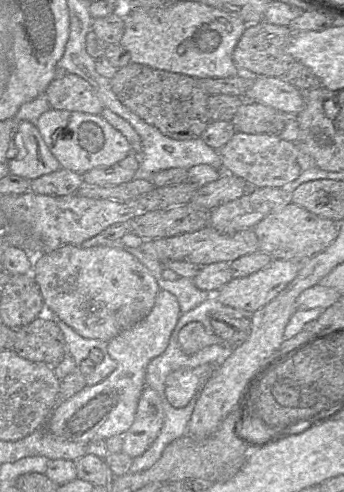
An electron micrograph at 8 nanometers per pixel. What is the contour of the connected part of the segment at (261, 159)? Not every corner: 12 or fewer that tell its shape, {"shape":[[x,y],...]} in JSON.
{"shape":[[236,132],[218,150],[223,170],[252,187],[301,174],[298,146]]}

